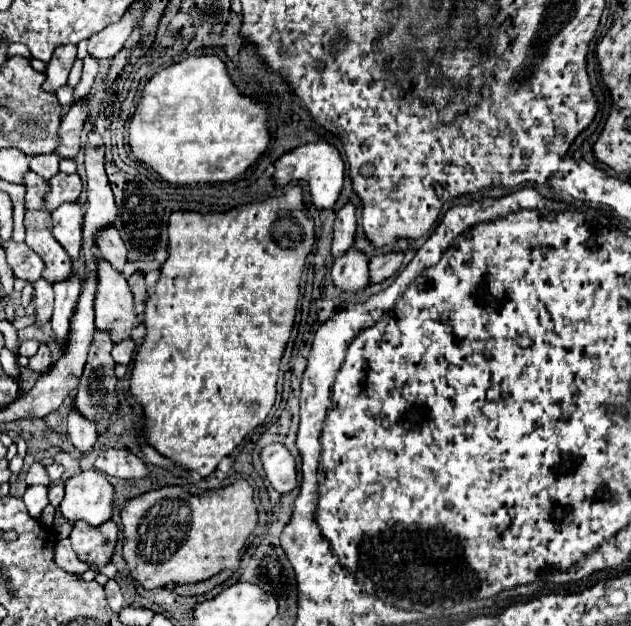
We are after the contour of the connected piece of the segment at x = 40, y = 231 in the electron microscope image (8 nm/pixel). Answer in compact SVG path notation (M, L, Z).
M26 210L26 244L42 258L44 262L44 280L56 284L72 276L72 260L64 248L52 236L52 218L48 210Z

